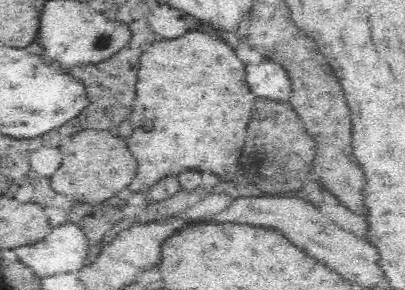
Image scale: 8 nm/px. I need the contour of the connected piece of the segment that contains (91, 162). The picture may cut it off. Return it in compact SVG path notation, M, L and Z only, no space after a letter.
M94 128L94 130L78 132L68 144L62 146L62 154L64 154L64 162L58 168L58 172L52 176L52 188L64 196L74 196L81 202L98 203L116 196L118 192L128 188L137 173L138 163L126 140L112 136L108 130Z

